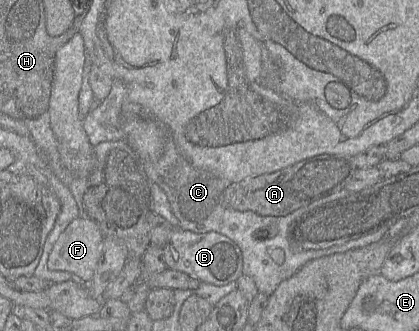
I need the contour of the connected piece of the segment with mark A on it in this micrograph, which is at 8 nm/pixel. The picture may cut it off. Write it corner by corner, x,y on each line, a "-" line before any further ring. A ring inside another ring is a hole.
385,145
373,146
356,155
317,155
272,173
230,183
222,201
225,206
238,211
252,211
261,216
286,216
341,191
356,171
377,166
383,159

